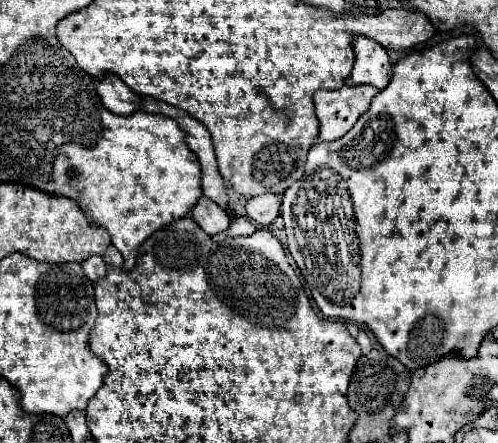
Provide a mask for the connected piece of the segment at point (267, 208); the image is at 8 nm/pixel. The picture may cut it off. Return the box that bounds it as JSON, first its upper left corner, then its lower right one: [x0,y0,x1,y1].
[247,195,279,225]

